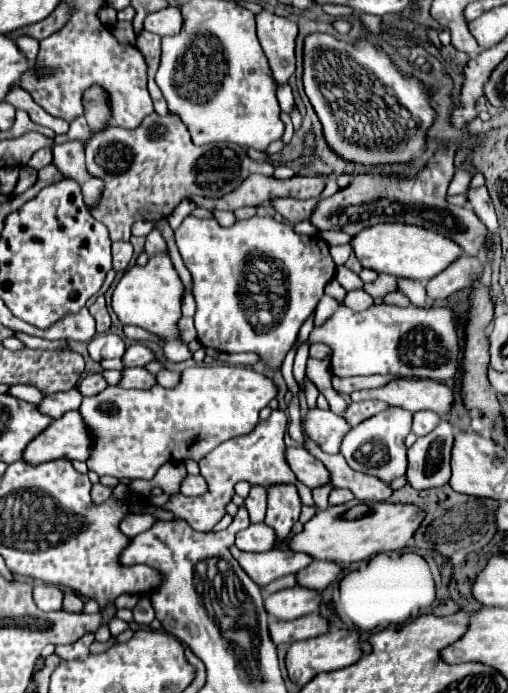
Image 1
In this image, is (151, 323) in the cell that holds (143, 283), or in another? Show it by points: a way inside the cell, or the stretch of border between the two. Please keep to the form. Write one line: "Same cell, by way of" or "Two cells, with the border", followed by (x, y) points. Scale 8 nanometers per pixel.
Same cell, by way of (148, 303)

